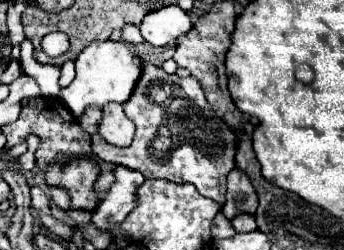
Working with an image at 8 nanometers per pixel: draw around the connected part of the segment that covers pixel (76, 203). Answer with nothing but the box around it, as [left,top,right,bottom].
[47,158,99,210]

